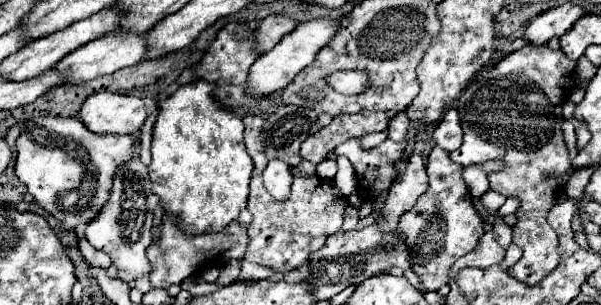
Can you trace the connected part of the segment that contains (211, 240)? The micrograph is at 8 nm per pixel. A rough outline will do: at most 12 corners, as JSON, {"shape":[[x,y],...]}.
{"shape":[[251,213],[221,233],[183,235],[163,217],[149,281],[181,285],[209,259],[243,259]]}

